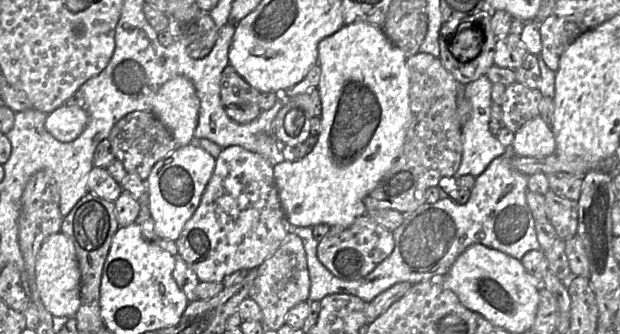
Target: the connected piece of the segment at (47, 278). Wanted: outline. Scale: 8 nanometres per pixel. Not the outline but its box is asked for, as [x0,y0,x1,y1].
[36,232,81,316]

